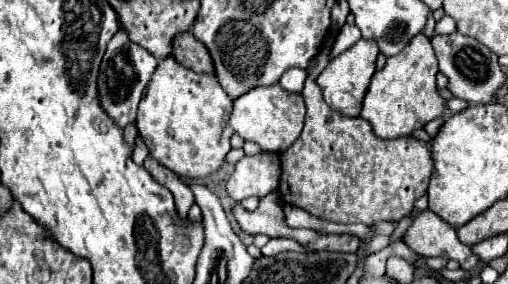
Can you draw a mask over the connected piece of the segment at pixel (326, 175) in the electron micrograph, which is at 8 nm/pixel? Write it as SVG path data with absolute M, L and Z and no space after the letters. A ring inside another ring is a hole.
M324 45L306 75L302 89L308 107L306 123L296 143L280 155L282 177L278 191L286 203L326 221L364 225L400 221L412 213L414 201L426 193L432 171L430 149L414 137L376 139L362 117L346 117L328 107L316 87L316 77L328 65L330 51L330 45Z

